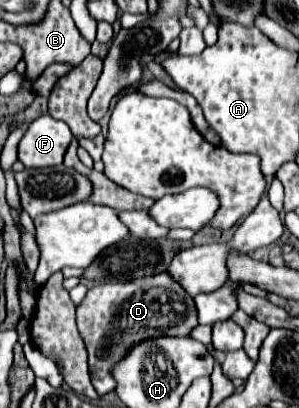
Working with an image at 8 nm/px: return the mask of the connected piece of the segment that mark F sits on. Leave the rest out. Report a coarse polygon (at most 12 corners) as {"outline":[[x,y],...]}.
{"outline":[[39,116],[19,142],[25,168],[63,162],[71,130]]}

